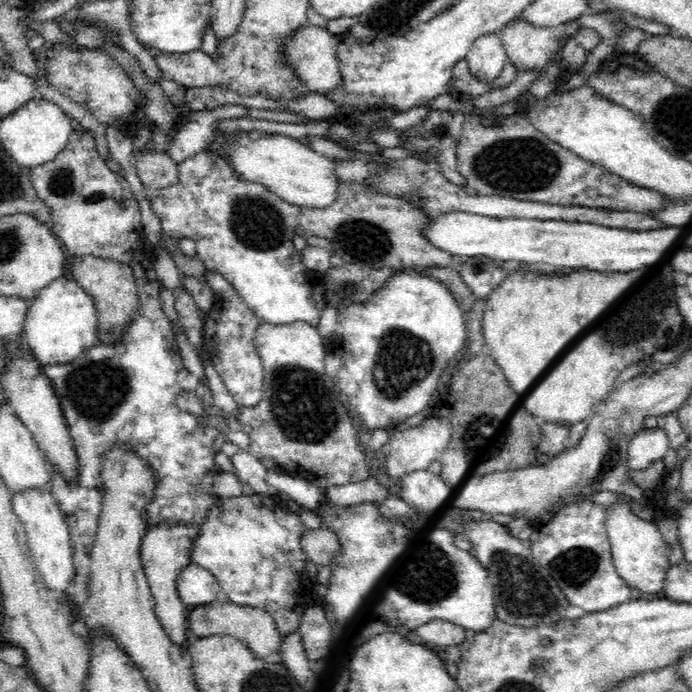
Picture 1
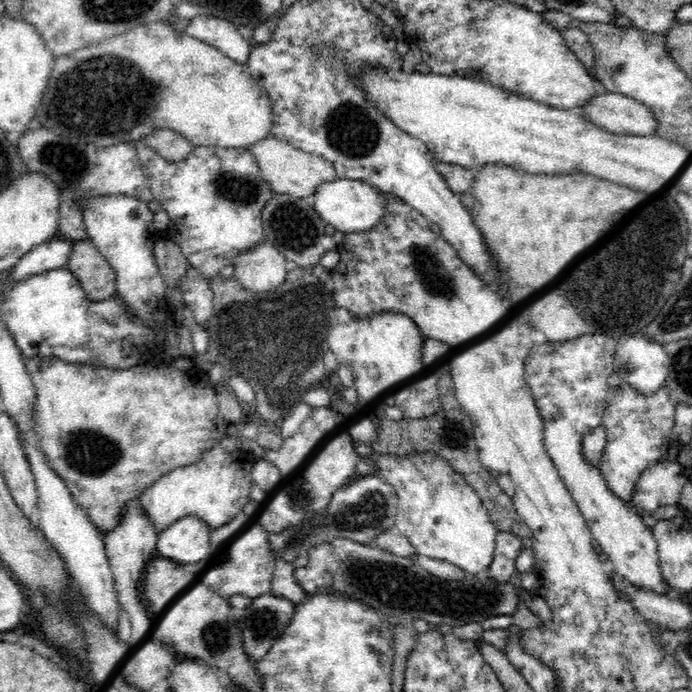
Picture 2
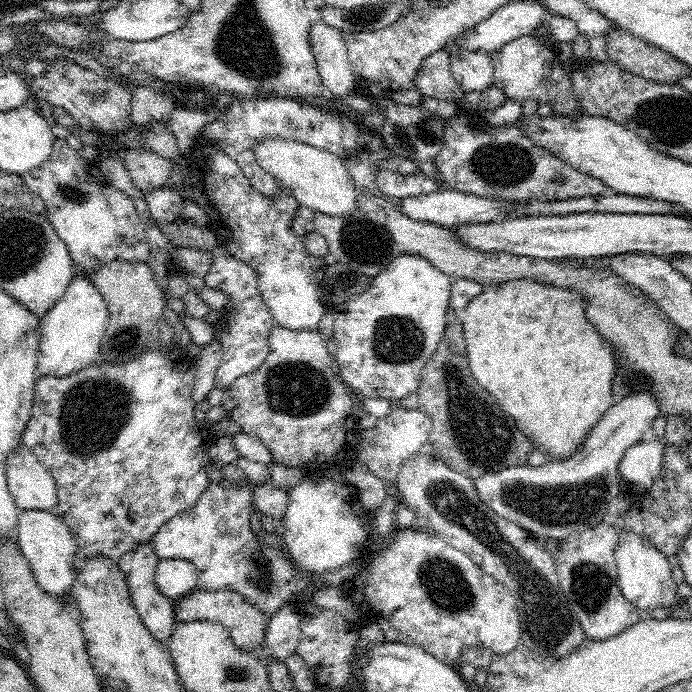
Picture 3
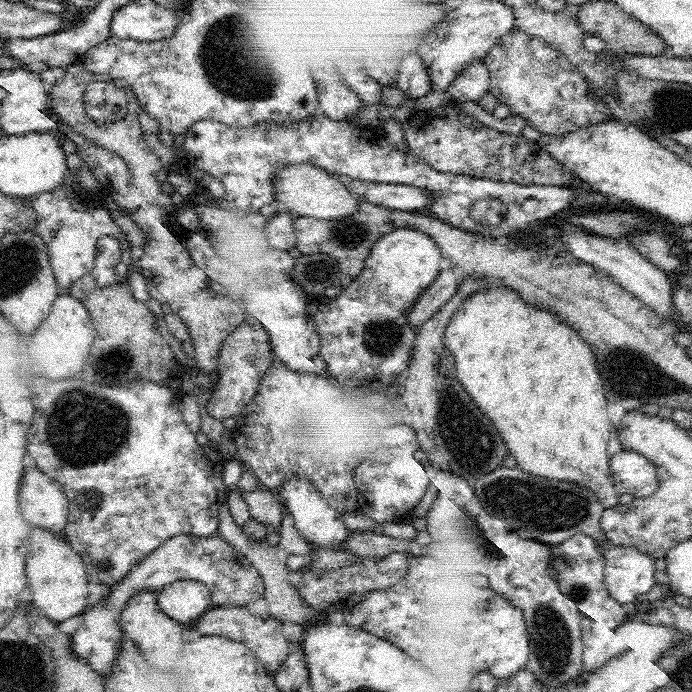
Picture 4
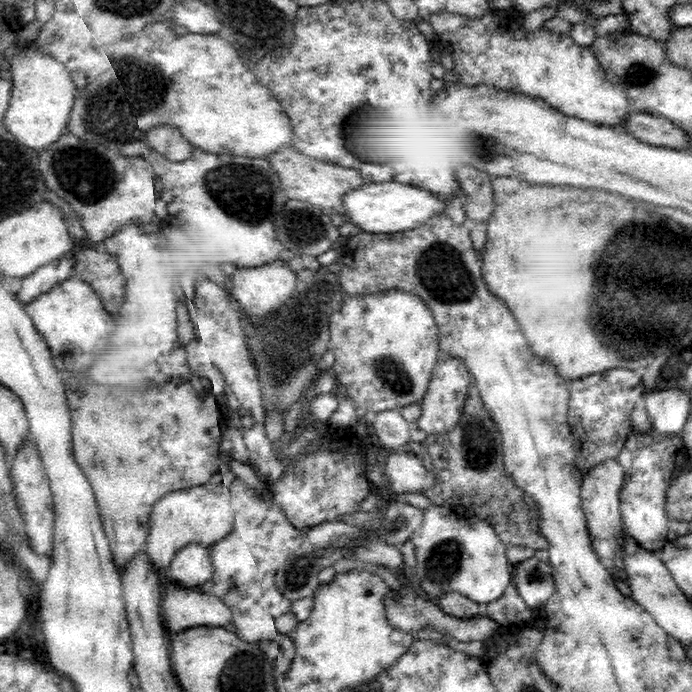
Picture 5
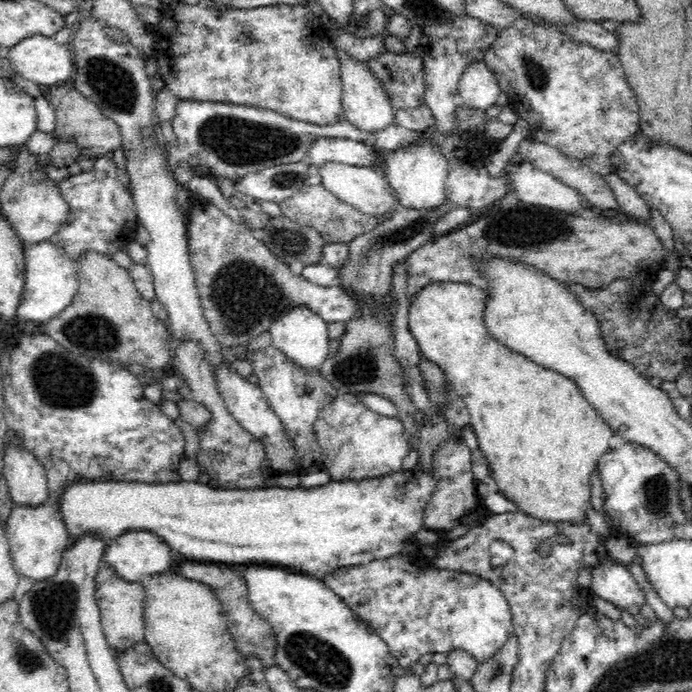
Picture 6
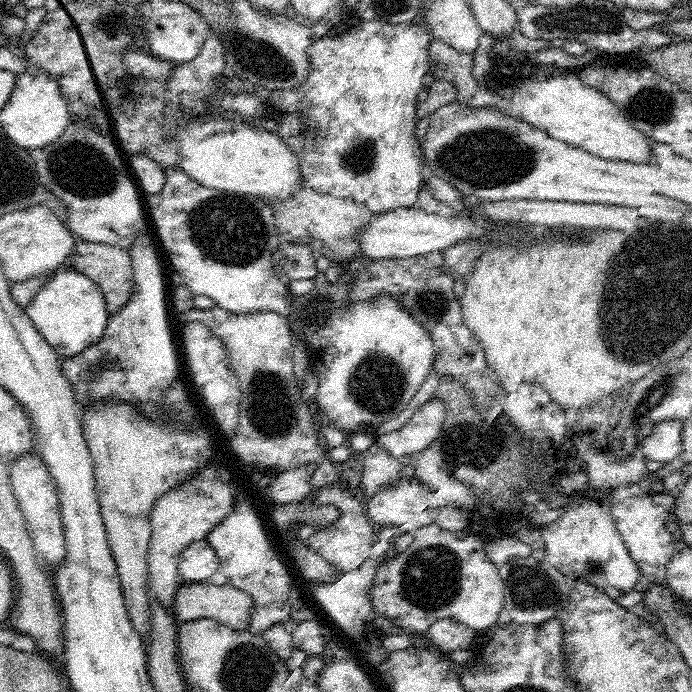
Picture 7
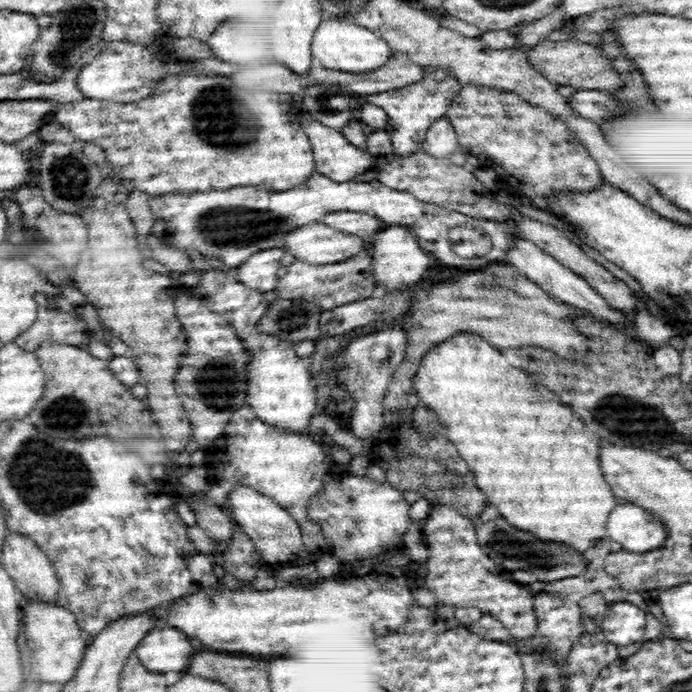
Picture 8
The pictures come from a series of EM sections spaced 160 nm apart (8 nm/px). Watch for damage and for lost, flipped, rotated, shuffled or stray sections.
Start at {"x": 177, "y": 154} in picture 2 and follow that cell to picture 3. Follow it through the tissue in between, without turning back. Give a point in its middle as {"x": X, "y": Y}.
{"x": 147, "y": 169}

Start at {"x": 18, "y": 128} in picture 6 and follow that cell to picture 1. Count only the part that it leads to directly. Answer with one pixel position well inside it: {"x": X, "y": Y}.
{"x": 36, "y": 133}

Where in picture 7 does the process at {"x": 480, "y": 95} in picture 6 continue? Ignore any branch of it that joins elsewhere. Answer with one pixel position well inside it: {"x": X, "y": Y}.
{"x": 450, "y": 17}

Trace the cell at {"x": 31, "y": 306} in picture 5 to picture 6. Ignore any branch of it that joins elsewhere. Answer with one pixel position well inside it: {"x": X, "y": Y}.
{"x": 51, "y": 282}

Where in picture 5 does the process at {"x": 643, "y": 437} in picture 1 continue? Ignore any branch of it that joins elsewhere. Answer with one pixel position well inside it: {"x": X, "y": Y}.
{"x": 668, "y": 409}

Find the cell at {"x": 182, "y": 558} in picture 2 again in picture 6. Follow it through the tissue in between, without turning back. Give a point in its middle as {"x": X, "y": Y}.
{"x": 136, "y": 554}

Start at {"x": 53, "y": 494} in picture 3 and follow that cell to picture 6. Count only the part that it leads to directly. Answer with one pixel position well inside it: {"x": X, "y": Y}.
{"x": 26, "y": 476}

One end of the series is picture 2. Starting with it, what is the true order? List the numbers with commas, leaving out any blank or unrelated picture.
2, 5, 7, 1, 3, 4, 8, 6

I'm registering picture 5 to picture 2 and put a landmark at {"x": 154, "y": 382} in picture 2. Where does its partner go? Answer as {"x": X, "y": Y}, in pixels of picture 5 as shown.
{"x": 171, "y": 390}

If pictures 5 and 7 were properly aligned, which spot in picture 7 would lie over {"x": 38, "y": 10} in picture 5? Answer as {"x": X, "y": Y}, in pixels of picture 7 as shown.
{"x": 32, "y": 0}

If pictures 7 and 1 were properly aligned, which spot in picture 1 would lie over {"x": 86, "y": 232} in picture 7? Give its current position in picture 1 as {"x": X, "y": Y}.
{"x": 82, "y": 234}

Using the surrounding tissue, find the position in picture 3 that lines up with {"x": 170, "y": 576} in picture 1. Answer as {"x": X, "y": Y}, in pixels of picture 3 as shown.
{"x": 156, "y": 561}

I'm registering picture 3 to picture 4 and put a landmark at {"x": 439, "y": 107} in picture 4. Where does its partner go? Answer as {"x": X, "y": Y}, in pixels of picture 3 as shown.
{"x": 447, "y": 116}

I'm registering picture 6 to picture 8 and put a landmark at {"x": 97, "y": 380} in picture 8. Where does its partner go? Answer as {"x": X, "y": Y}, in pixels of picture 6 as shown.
{"x": 125, "y": 283}

